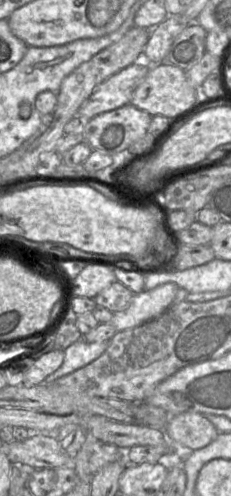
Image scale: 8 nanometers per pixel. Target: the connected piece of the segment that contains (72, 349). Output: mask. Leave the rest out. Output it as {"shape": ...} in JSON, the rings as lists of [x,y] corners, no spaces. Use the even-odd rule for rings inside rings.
{"shape":[[[82,339],[74,342],[64,350],[63,364],[52,374],[48,375],[43,383],[52,383],[58,378],[68,375],[99,358],[108,348],[110,341],[88,343]]]}

